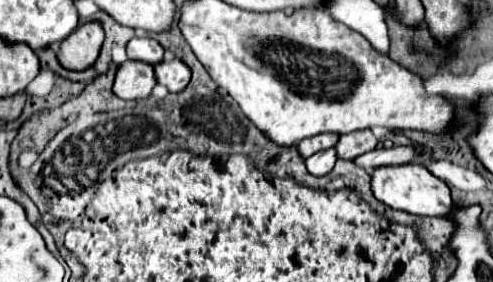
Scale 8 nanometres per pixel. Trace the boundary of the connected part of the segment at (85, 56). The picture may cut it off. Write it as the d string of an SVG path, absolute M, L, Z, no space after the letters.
M89 21L77 27L71 33L71 37L67 37L61 43L57 51L59 63L71 71L87 69L89 65L95 63L99 49L103 45L103 39L105 39L105 33L103 33L101 21Z

